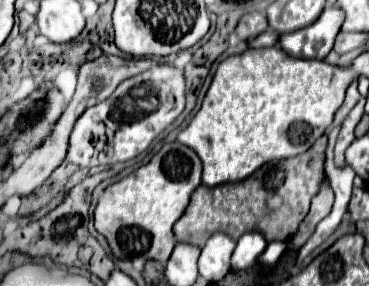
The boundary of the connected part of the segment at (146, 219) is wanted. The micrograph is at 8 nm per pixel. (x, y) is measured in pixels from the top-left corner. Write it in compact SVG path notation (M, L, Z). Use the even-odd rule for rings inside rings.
M163 144L149 164L137 168L127 178L107 186L95 208L95 230L103 234L117 258L145 256L147 260L167 262L177 244L173 226L183 216L191 194L201 184L199 156L179 144Z

